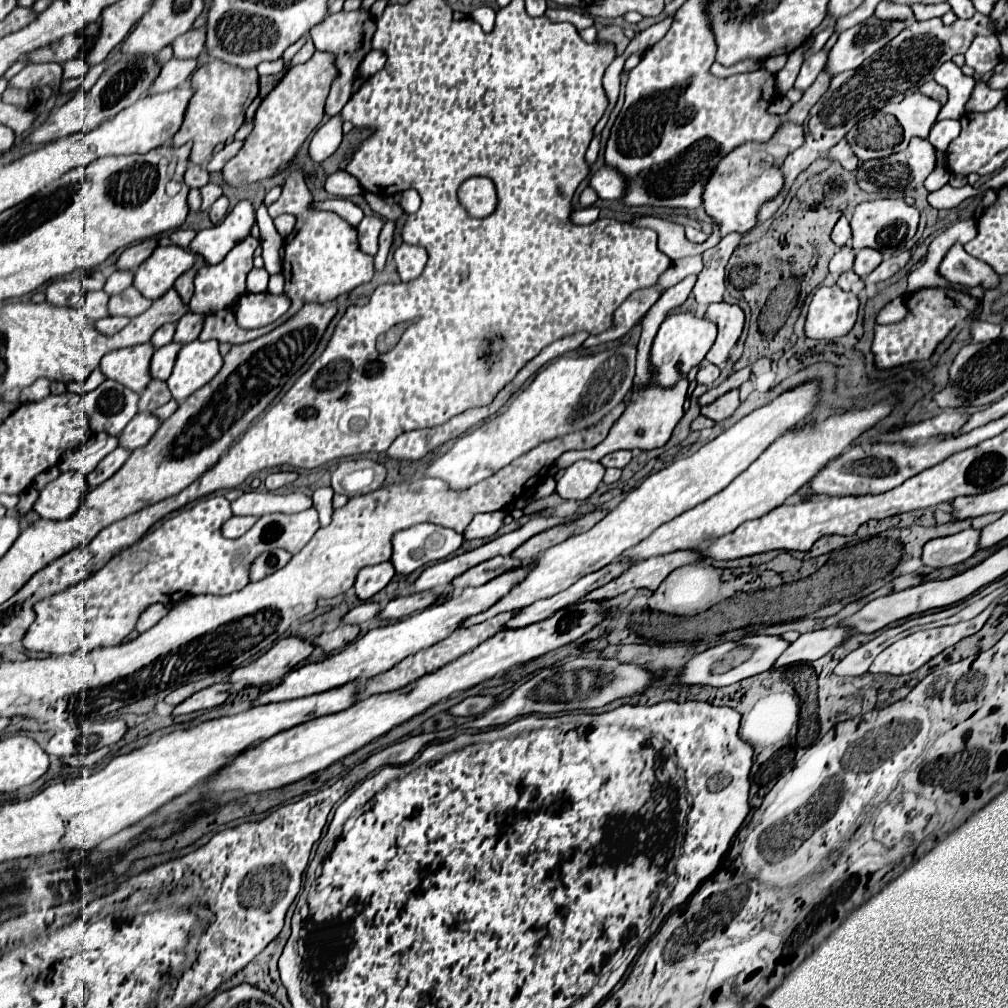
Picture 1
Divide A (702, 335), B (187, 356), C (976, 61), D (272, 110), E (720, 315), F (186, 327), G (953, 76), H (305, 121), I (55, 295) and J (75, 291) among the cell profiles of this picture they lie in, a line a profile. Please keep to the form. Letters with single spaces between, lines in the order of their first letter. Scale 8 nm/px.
A
B
C
D H
E
F
G
I J

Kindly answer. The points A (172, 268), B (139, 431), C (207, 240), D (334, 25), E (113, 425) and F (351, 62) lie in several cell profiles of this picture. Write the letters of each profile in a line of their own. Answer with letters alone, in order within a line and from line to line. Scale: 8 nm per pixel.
A
B
C
D F
E

